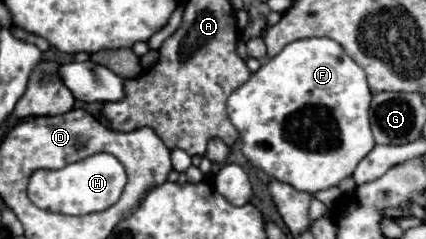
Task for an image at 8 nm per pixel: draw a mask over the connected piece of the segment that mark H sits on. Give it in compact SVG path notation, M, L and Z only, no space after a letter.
M95 154L85 158L85 162L69 164L61 170L37 170L37 184L29 184L29 198L41 210L69 214L69 216L85 216L93 212L103 212L113 206L127 182L125 168L111 154Z

